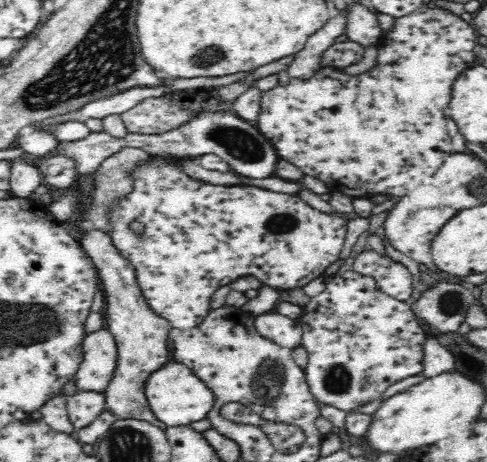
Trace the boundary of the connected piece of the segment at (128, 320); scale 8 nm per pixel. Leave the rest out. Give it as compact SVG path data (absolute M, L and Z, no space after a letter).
M90 229L86 235L82 235L78 239L96 264L100 287L104 289L106 297L104 309L107 318L106 328L114 335L119 352L114 377L105 390L106 409L113 413L118 420L145 421L158 429L166 429L166 424L164 425L164 422L161 422L156 414L150 411L144 389L146 389L150 375L172 361L172 349L169 342L171 323L150 309L137 284L134 264L124 259L116 251L108 233Z

